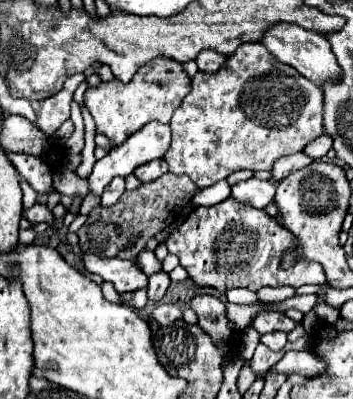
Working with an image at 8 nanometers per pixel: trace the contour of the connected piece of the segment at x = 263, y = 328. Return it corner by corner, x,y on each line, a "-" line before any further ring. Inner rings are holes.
266,311
266,313
258,313
258,317
254,317
252,321
252,327
264,335
264,333
270,333
270,331
292,331
296,327
296,321
288,319
284,313
278,313
278,311

